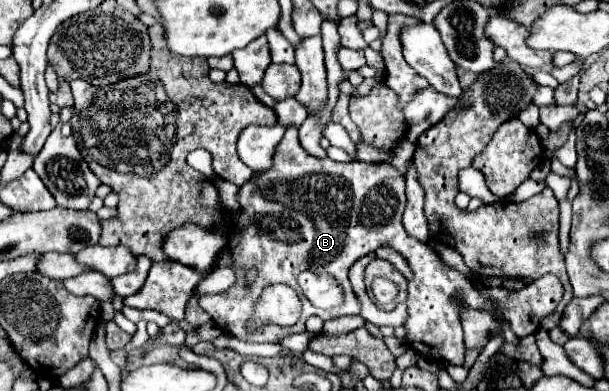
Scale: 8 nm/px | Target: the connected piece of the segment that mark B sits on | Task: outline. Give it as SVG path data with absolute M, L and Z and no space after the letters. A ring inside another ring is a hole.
M288 129L278 143L270 171L254 173L252 179L240 187L240 205L240 243L216 261L216 265L230 265L236 271L238 281L228 293L204 295L202 309L210 313L212 321L220 329L244 341L276 343L286 335L306 331L304 321L312 315L318 315L324 321L344 315L360 315L360 299L352 291L348 269L364 253L376 251L384 243L402 253L414 271L414 279L408 283L408 317L404 321L406 341L420 355L434 361L450 365L464 363L464 335L460 321L462 307L490 311L492 315L502 317L510 329L518 329L520 335L526 335L536 333L540 321L550 315L562 299L564 289L556 275L544 275L518 291L490 285L478 287L472 279L448 267L430 243L408 237L402 225L406 209L406 179L396 167L388 163L336 163L332 159L316 159L304 153L294 129ZM250 267L258 267L258 279L250 289L244 289L244 275ZM304 269L334 275L344 287L346 303L330 311L310 305L298 287L298 275ZM274 283L284 283L298 293L302 301L302 315L296 325L280 327L266 323L256 333L250 333L248 321L252 321L256 301L262 291ZM454 297L462 303L452 303Z

